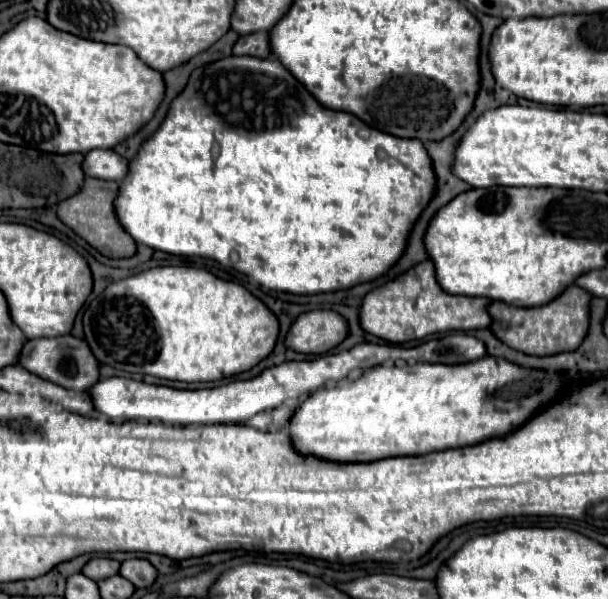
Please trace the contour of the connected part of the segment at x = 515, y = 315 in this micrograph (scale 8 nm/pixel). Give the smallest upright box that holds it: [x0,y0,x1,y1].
[489,285,591,355]

